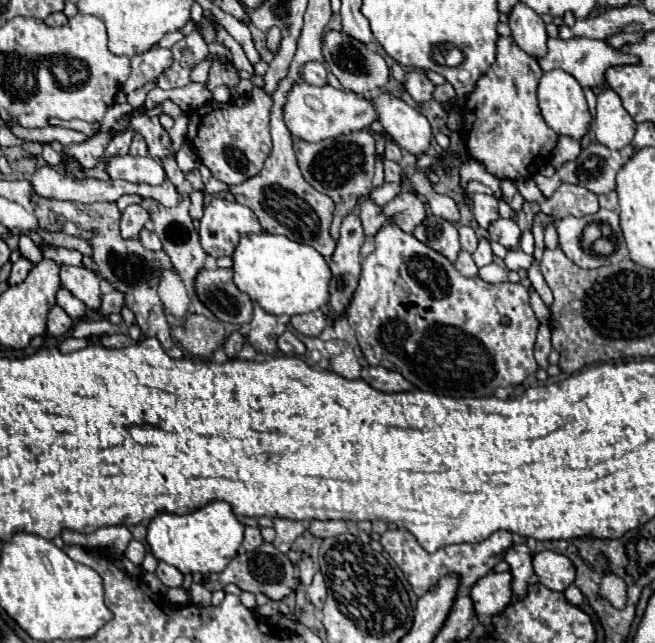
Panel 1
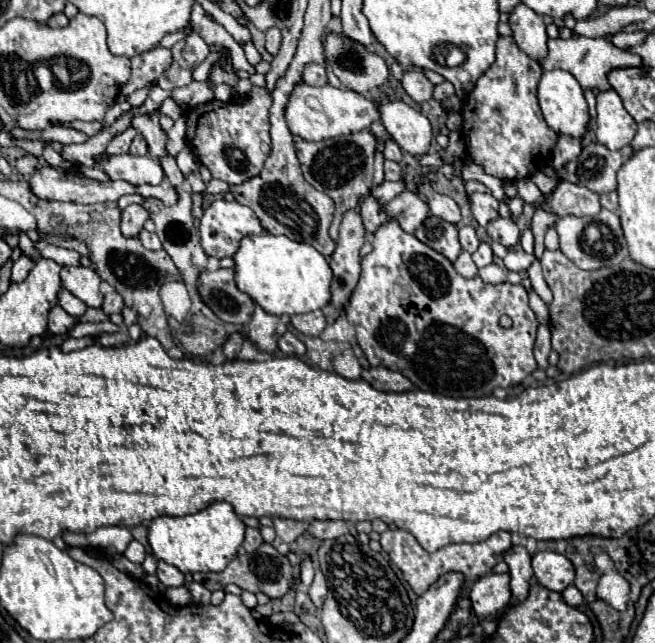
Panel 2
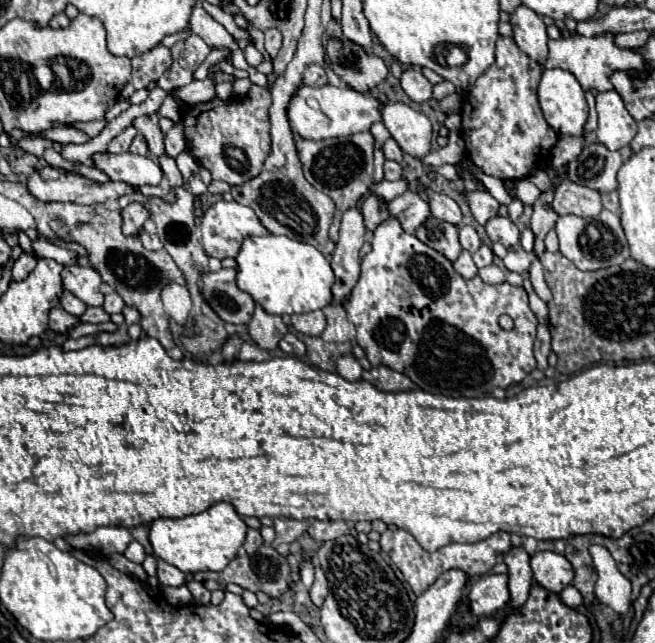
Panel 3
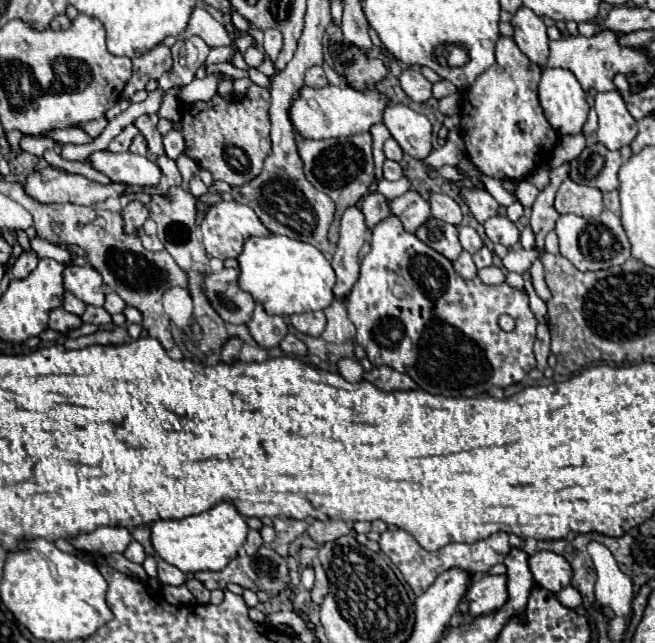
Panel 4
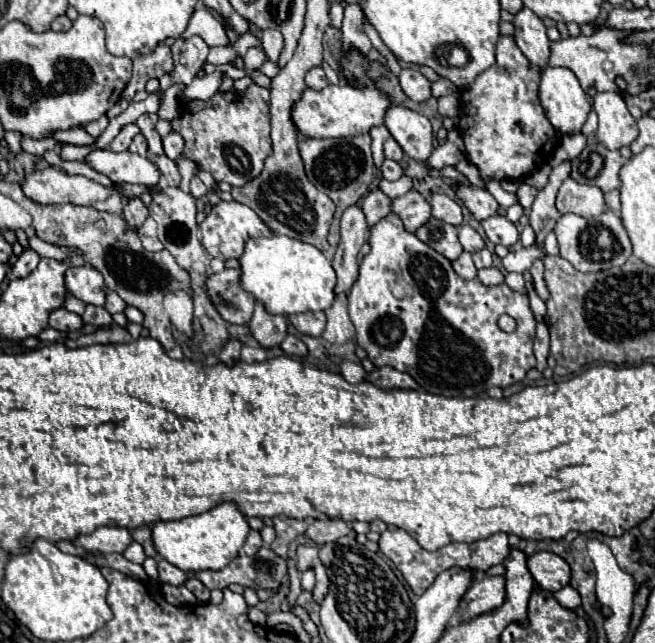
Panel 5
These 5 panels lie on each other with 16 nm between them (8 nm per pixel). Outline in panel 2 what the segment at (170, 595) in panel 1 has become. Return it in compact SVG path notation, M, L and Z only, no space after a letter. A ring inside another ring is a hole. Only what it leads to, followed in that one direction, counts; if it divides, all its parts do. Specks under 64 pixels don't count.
M180 586L180 588L166 588L166 598L170 604L174 606L186 606L192 602L192 596L190 592L186 590L186 586Z

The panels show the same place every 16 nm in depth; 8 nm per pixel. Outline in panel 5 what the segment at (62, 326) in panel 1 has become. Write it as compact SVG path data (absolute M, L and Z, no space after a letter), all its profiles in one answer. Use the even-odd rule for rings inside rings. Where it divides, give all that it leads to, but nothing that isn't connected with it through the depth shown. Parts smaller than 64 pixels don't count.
M58 308L50 314L50 328L60 330L60 332L76 332L84 326L82 316L68 312L66 308Z

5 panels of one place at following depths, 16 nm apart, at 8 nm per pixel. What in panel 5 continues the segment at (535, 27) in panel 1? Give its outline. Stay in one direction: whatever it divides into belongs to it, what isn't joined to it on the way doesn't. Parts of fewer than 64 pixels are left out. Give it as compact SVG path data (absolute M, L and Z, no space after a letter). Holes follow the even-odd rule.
M524 8L514 16L516 26L516 44L522 54L540 70L548 66L550 58L550 40L546 36L546 26L542 18L538 18L532 10Z

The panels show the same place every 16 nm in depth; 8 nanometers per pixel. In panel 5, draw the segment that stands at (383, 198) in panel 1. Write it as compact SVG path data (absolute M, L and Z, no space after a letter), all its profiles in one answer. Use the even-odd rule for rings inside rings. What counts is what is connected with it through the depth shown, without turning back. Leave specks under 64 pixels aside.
M402 176L402 178L398 178L398 180L394 180L394 182L388 182L388 180L380 180L380 190L384 192L384 194L388 194L392 200L394 198L400 198L400 196L404 196L406 192L410 192L412 190L412 178L408 178L408 176Z

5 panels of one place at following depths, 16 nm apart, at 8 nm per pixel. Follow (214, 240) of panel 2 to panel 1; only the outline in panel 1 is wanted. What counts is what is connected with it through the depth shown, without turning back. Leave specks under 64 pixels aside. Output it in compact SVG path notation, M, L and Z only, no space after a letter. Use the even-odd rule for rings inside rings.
M222 198L212 200L204 208L204 216L200 220L200 244L206 254L214 258L232 256L240 236L262 232L264 230L250 208Z

